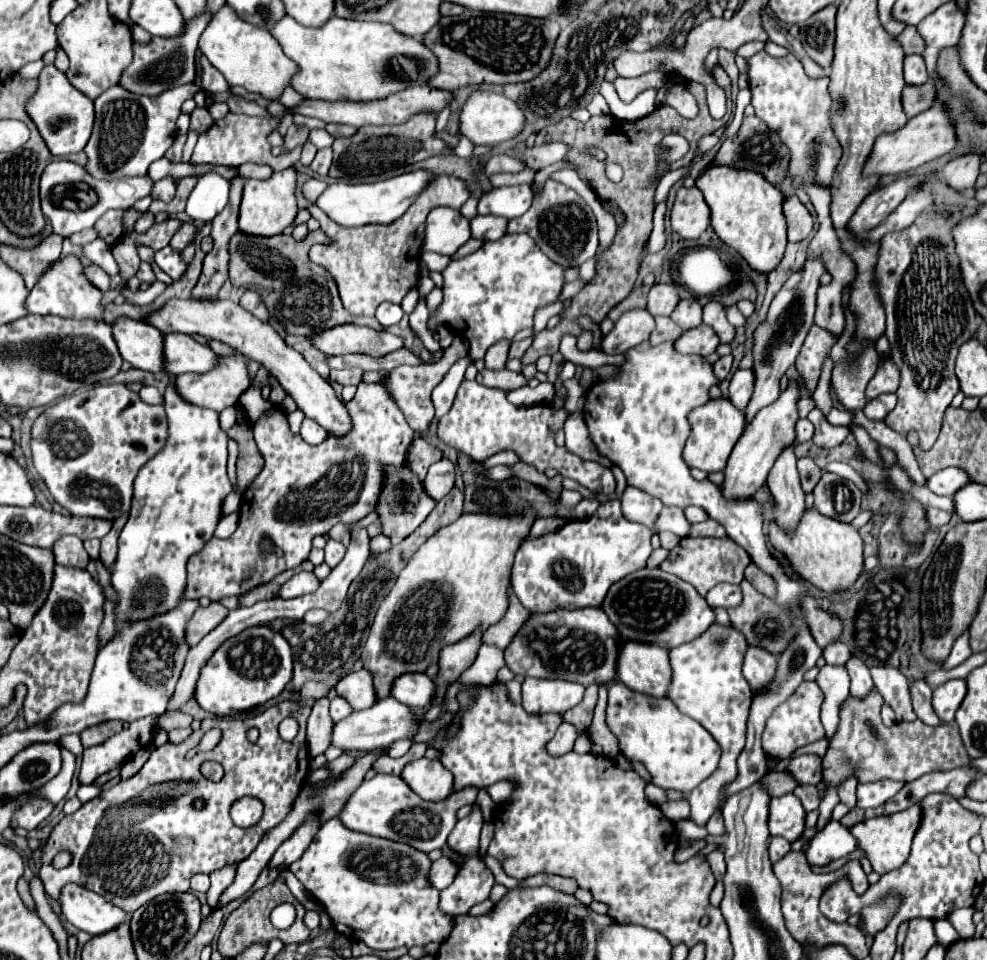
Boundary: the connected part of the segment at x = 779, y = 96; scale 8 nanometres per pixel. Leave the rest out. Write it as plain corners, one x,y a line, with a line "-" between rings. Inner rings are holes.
760,51
746,59
746,63
756,117
772,127
780,135
782,143
792,151
790,175
796,177
800,185
804,185
804,181
818,181
830,187
832,173
842,151
832,135
832,127
828,125
828,109
832,105
828,79
810,79
794,55
772,57
766,51

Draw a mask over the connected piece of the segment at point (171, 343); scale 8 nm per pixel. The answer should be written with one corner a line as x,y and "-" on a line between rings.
164,335
164,371
170,375
206,373
218,361
218,355
200,345
190,335

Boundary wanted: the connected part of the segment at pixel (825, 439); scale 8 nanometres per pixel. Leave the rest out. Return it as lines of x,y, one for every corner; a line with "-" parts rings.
818,408
810,411
808,419
814,423
815,429
812,441
814,441
818,447
824,447
824,449
836,447
836,445
840,445
840,443
846,439
846,435
848,435
848,427
834,427
834,425
830,425
830,423
826,421
825,415

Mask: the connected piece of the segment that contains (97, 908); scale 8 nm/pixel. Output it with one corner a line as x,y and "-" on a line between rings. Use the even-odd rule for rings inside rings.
68,883
60,891
62,915
74,927
88,931
90,935
100,935
124,923
126,913
108,903
102,895
78,885

